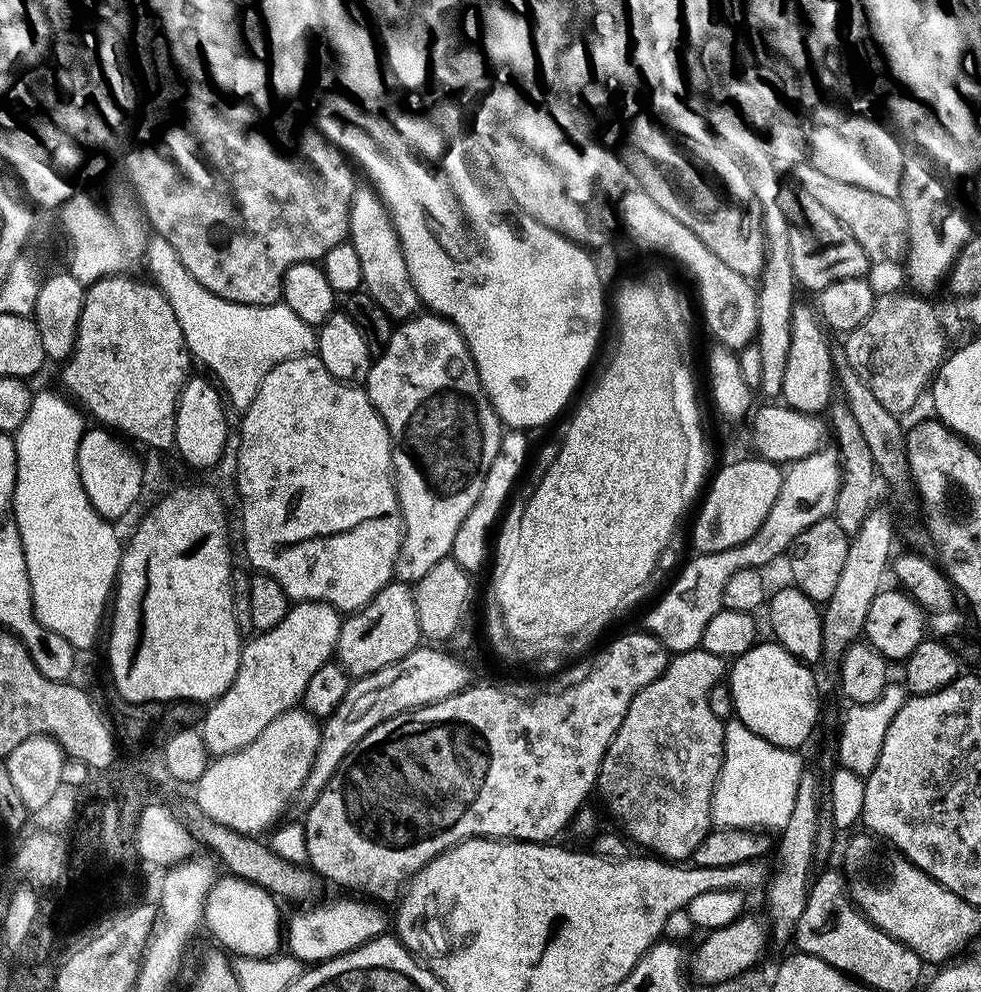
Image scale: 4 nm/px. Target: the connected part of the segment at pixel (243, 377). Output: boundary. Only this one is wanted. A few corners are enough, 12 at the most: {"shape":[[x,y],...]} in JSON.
{"shape":[[149,239],[151,283],[227,403],[248,408],[274,366],[316,351],[282,302],[218,298]]}

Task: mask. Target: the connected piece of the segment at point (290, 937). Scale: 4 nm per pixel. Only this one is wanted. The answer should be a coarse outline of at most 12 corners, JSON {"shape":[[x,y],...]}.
{"shape":[[364,898],[304,906],[286,948],[315,966],[385,935],[383,907]]}

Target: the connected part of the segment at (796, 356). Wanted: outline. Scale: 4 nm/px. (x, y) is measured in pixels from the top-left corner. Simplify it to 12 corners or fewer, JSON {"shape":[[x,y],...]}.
{"shape":[[813,305],[793,307],[780,391],[798,412],[834,399],[833,347]]}

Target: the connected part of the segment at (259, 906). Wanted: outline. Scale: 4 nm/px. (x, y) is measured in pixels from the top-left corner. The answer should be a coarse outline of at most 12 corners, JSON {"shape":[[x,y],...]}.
{"shape":[[224,874],[203,923],[236,956],[282,948],[277,897]]}

